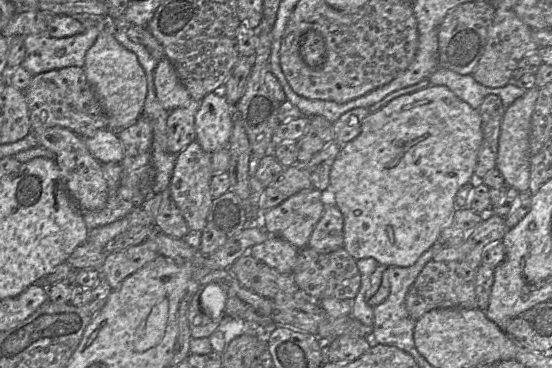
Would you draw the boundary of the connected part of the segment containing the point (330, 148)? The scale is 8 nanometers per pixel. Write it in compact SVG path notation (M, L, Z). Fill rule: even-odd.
M333 140L317 152L308 163L300 165L306 170L313 188L329 192L330 170L341 146Z

